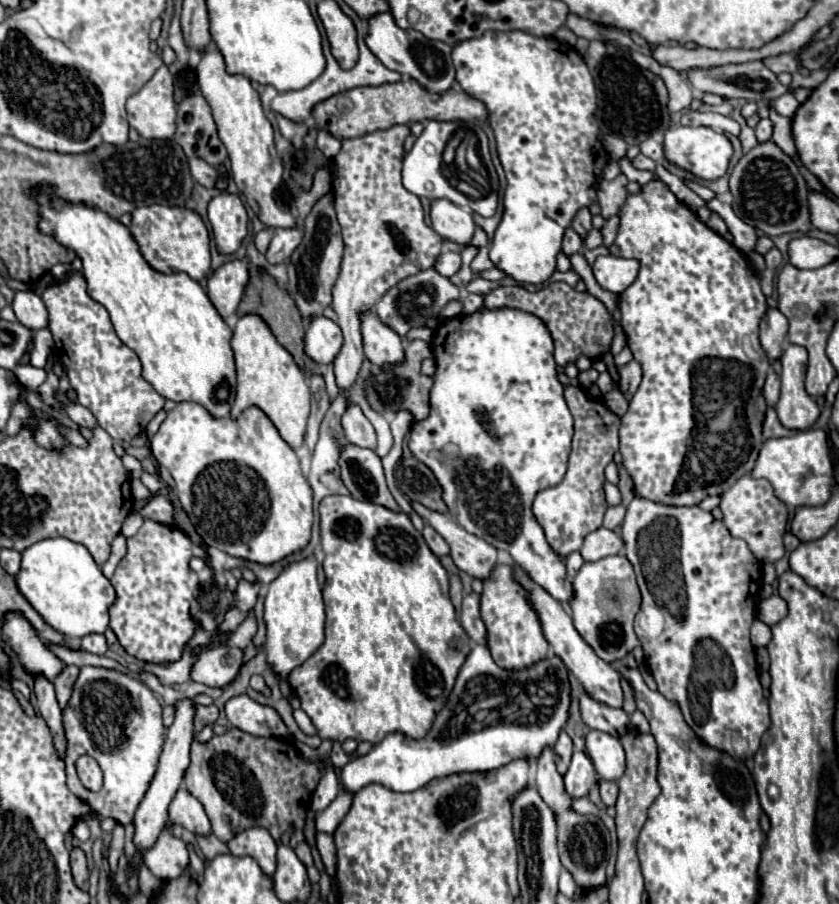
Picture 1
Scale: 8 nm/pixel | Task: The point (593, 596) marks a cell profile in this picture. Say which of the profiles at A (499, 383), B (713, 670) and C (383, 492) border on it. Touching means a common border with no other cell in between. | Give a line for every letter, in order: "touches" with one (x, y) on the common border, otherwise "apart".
A: touches (572, 591)
B: touches (639, 595)
C: apart

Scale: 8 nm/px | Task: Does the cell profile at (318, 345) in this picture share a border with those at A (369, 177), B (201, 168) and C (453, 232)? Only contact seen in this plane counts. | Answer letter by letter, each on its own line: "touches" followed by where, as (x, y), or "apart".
A: touches (342, 338)
B: apart
C: apart

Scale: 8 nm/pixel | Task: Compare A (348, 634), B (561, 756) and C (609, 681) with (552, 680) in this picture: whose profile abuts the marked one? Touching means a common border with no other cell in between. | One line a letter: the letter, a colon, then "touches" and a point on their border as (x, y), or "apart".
A: touches (437, 714)
B: touches (558, 739)
C: touches (562, 660)

